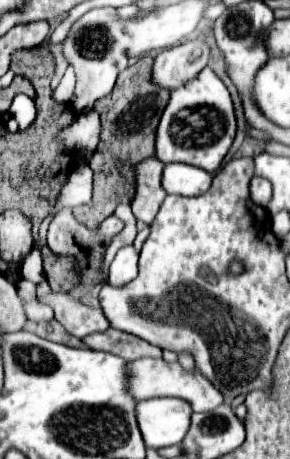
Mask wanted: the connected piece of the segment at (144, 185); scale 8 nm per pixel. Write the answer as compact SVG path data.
M147 158L135 166L135 198L131 202L133 214L151 224L161 202L165 200L167 192L161 188L161 172L163 164L155 158Z

